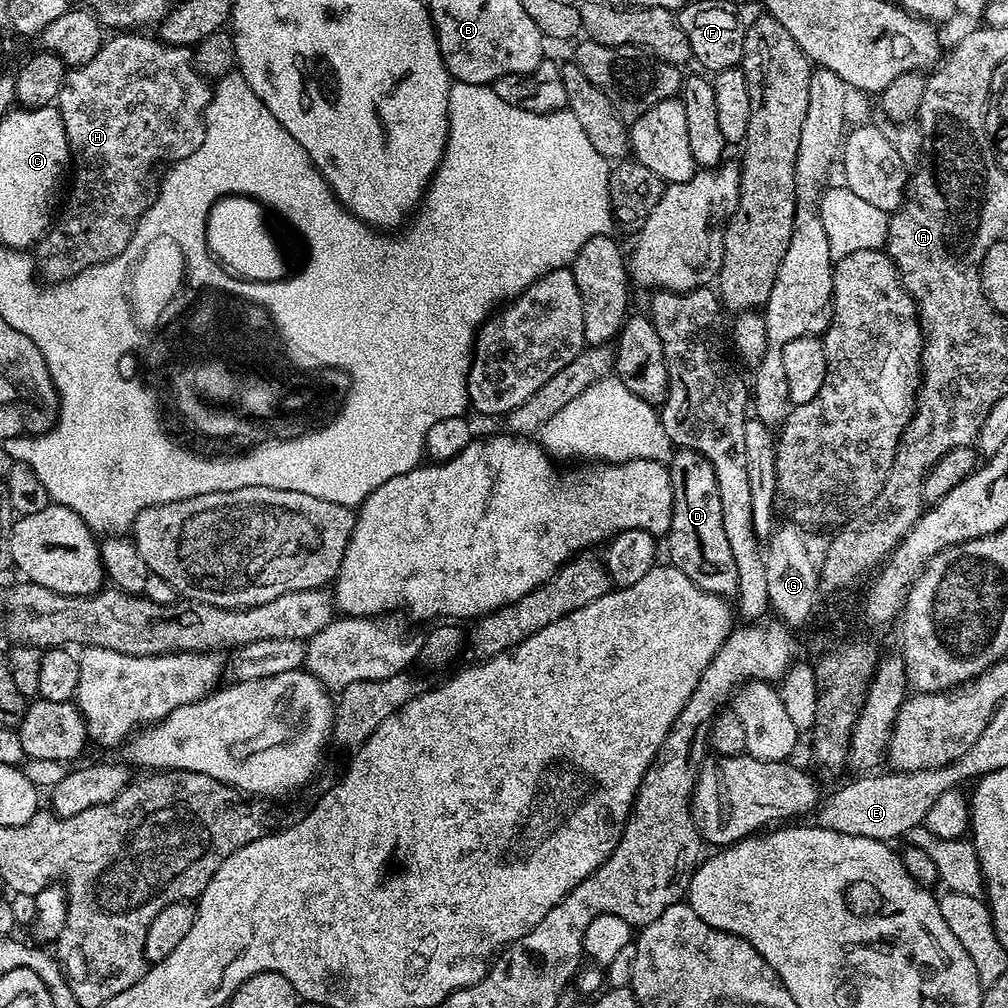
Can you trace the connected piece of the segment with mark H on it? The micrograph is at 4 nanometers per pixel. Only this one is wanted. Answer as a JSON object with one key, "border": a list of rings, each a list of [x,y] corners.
{"border":[[[116,34],[118,36],[105,39],[100,45],[98,54],[94,54],[94,58],[90,58],[90,62],[75,65],[65,75],[64,85],[58,97],[58,107],[62,114],[62,122],[66,126],[66,138],[68,139],[68,154],[70,157],[70,184],[72,180],[72,204],[68,204],[55,217],[54,223],[49,227],[43,240],[39,241],[34,248],[34,263],[42,273],[43,279],[48,282],[59,282],[69,280],[78,274],[82,274],[82,270],[86,270],[90,266],[98,266],[102,262],[106,262],[110,258],[114,258],[118,254],[122,254],[122,250],[126,250],[126,246],[130,242],[130,238],[136,233],[136,224],[146,214],[146,210],[156,200],[156,195],[160,193],[160,181],[162,179],[161,169],[156,169],[159,164],[163,166],[171,166],[176,161],[186,158],[190,154],[194,154],[194,150],[198,150],[204,141],[204,111],[208,109],[208,103],[212,97],[212,88],[209,81],[201,76],[200,71],[196,69],[193,49],[179,48],[178,46],[170,46],[163,44],[158,38],[152,40],[148,36],[140,36],[144,34]]]}

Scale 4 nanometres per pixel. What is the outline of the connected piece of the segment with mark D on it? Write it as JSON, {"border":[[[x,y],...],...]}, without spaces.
{"border":[[[680,450],[667,461],[674,490],[674,510],[666,537],[671,567],[682,570],[690,582],[718,596],[731,597],[737,591],[738,569],[734,553],[722,527],[722,498],[718,498],[718,478],[714,466],[702,454]]]}

